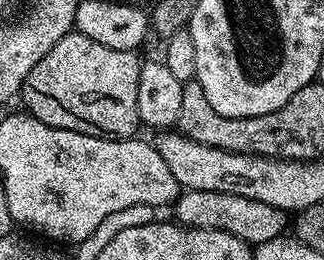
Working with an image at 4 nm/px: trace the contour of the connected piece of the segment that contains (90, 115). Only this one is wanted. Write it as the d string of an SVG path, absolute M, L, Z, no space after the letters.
M71 31L65 33L28 71L22 84L20 101L23 101L25 112L40 119L53 129L67 129L93 137L103 137L113 141L129 141L140 129L138 112L136 111L136 91L142 70L143 58L133 49L116 51L112 47L104 47L104 43L96 43L96 39L88 39L88 35Z

